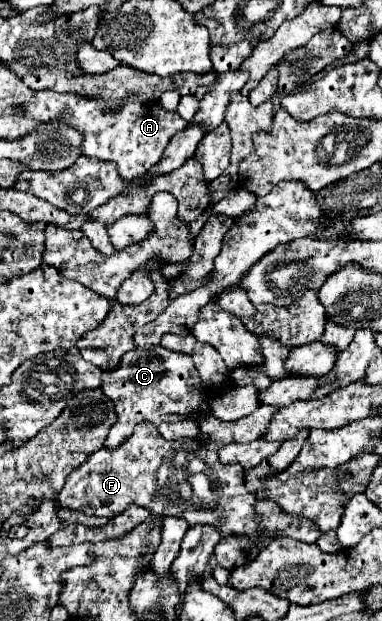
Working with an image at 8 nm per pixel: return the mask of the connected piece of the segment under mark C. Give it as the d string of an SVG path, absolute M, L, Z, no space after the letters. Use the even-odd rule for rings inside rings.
M161 345L153 347L139 347L135 351L129 351L119 367L115 371L103 373L103 385L101 391L115 403L117 423L111 427L109 437L105 441L105 447L119 447L129 435L133 435L133 429L141 421L149 423L177 423L181 419L187 419L187 415L197 413L203 399L203 387L199 373L193 365L191 355L177 353L163 349Z

